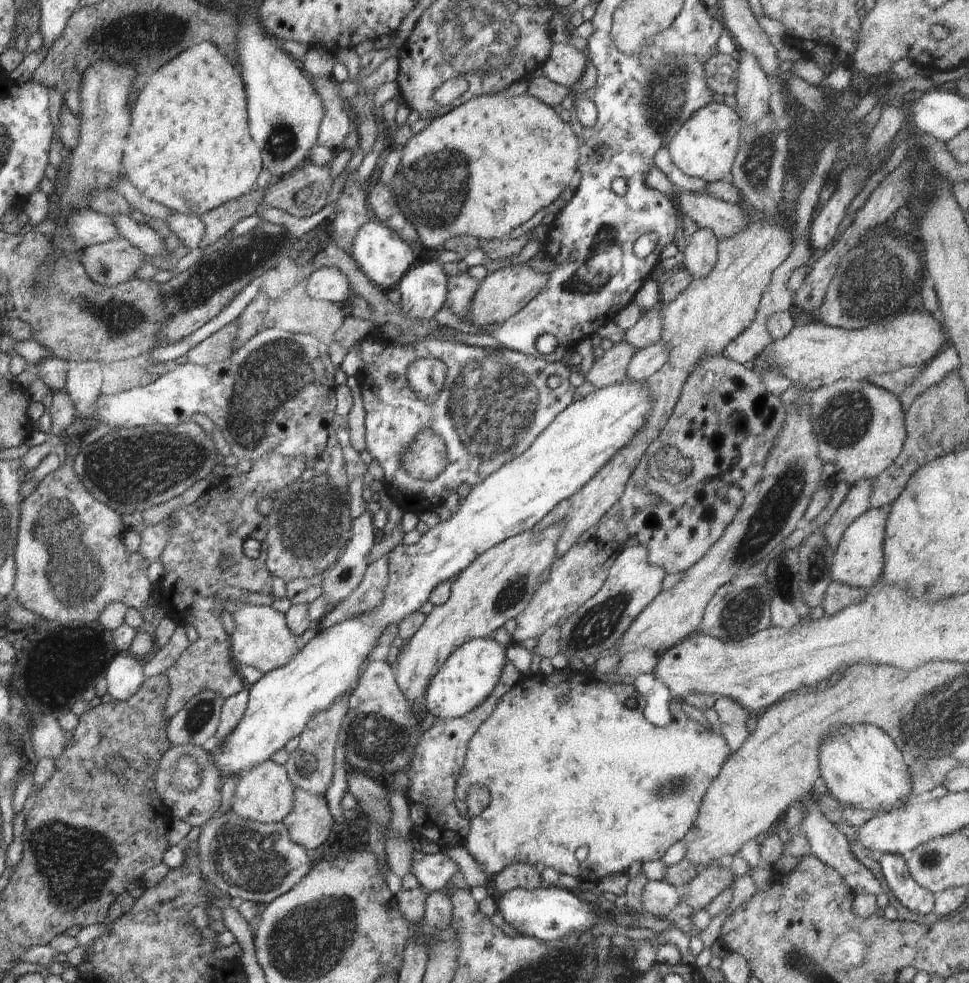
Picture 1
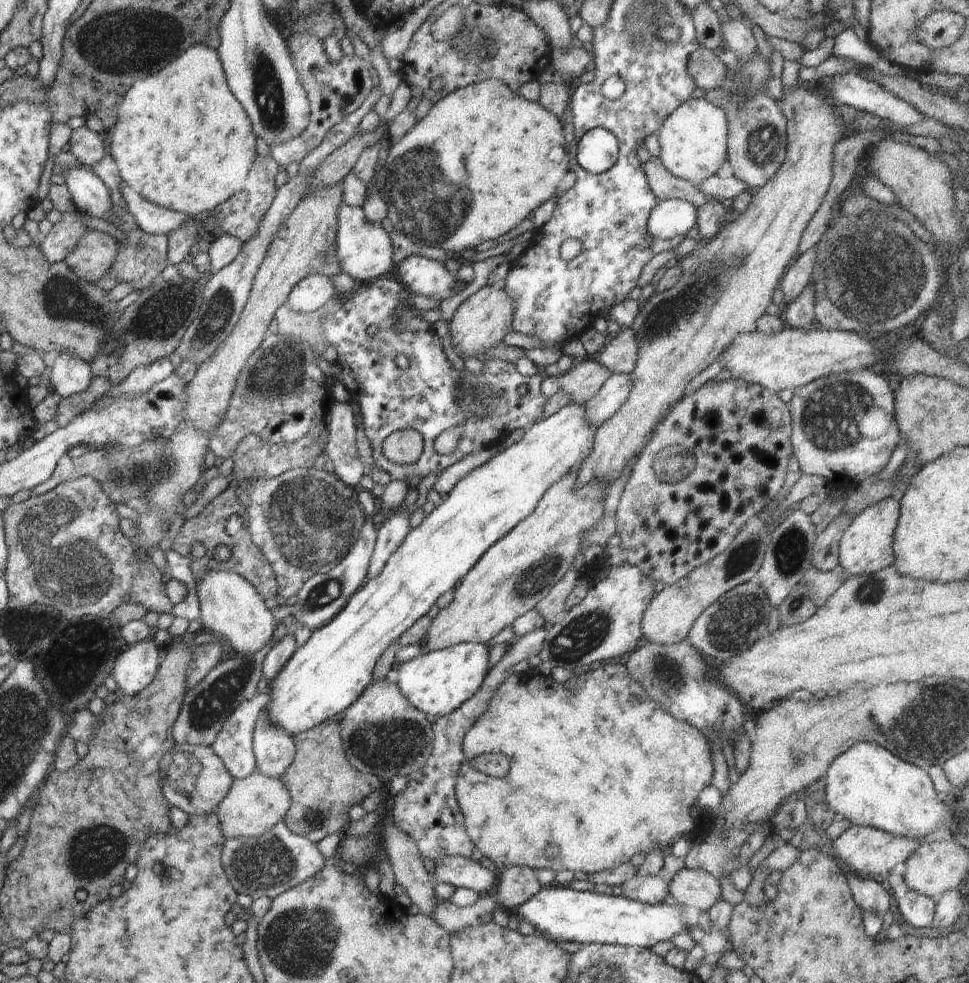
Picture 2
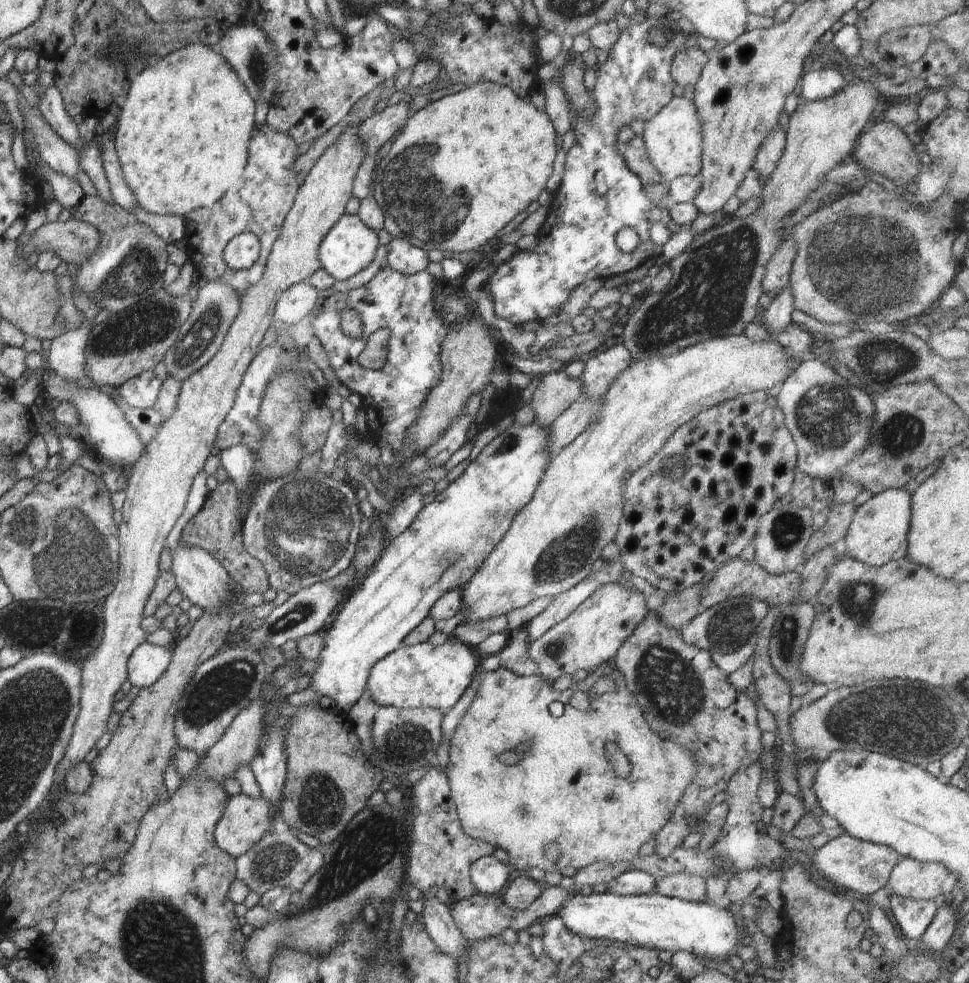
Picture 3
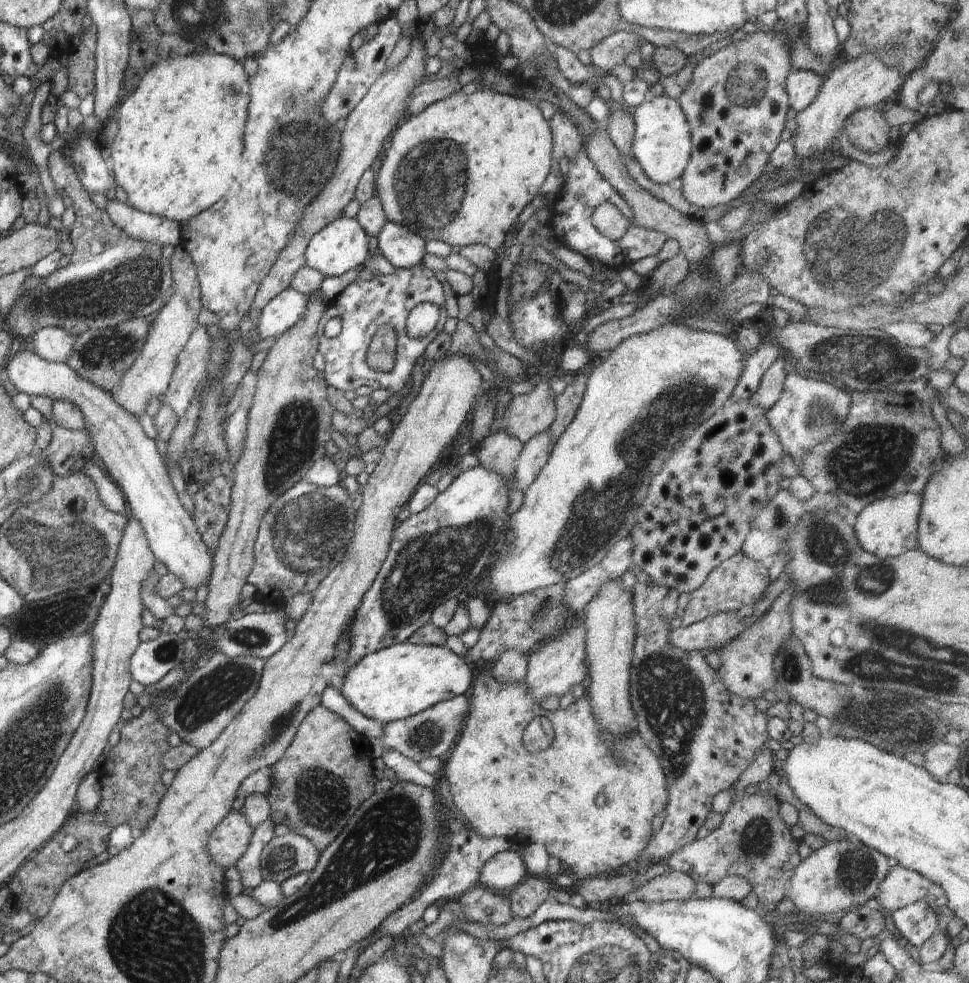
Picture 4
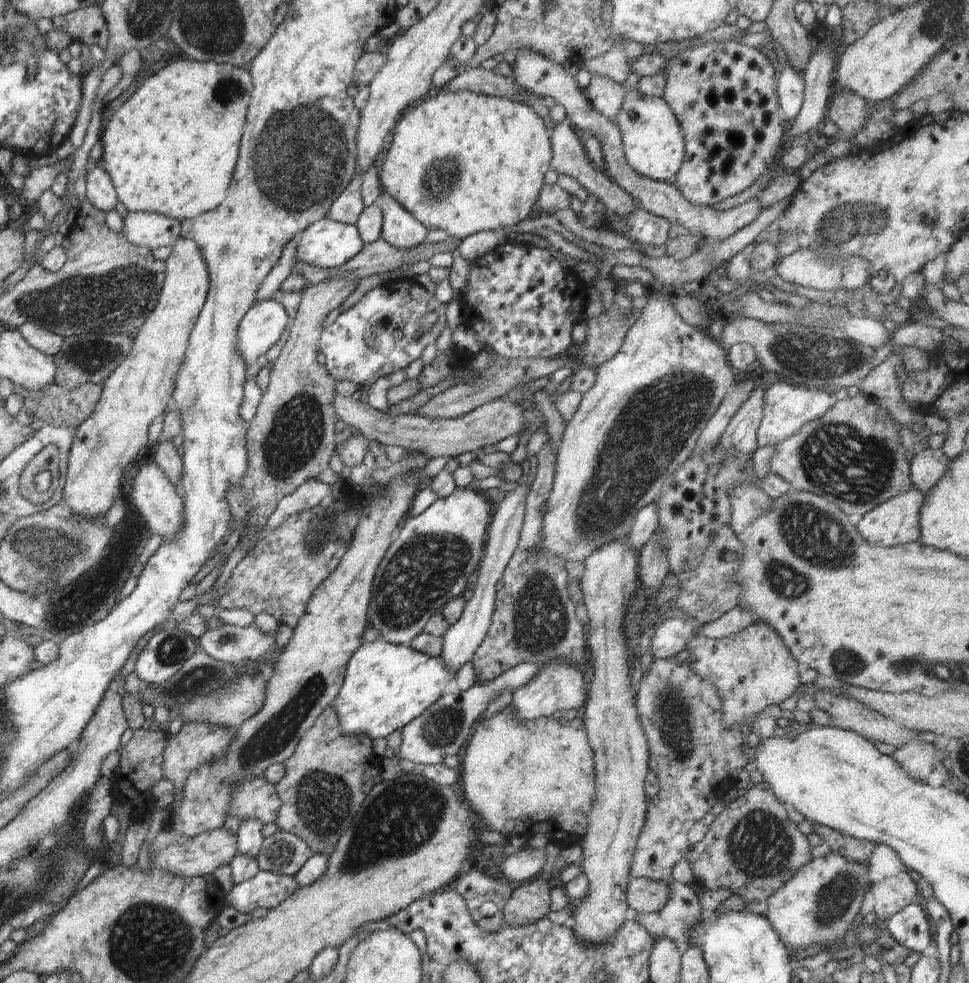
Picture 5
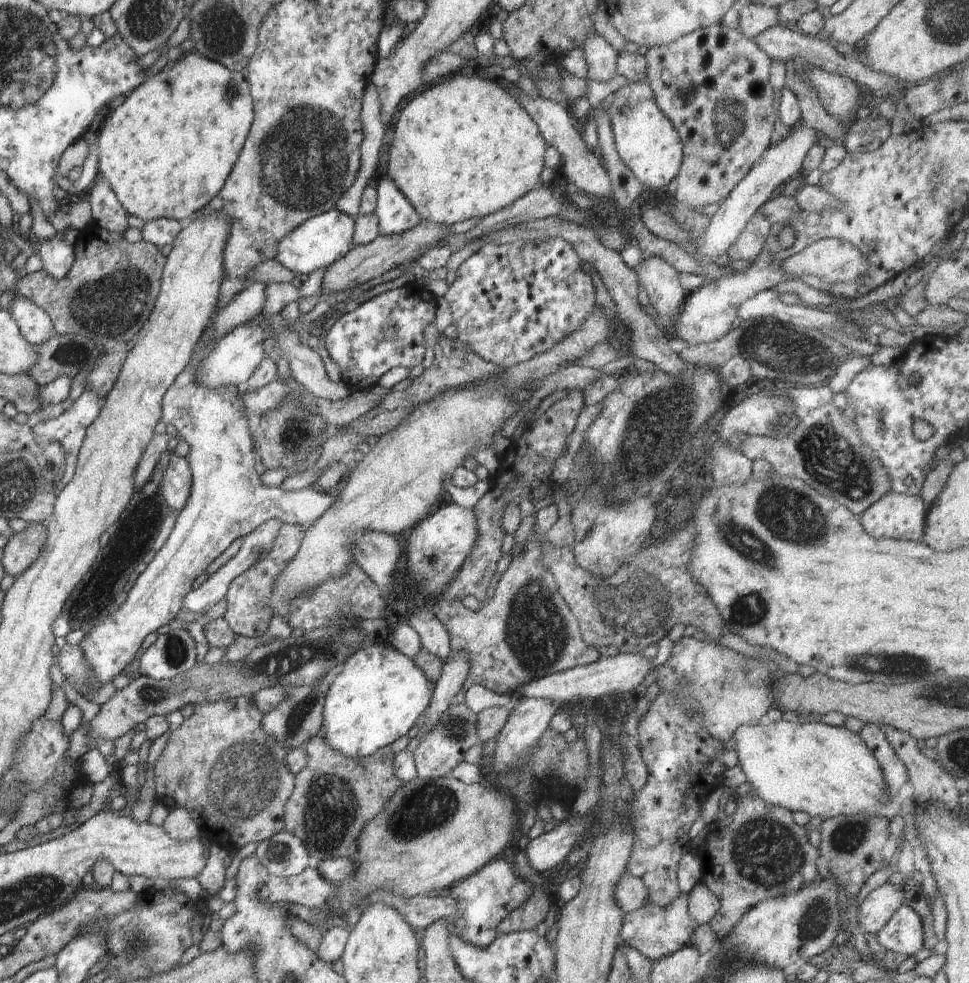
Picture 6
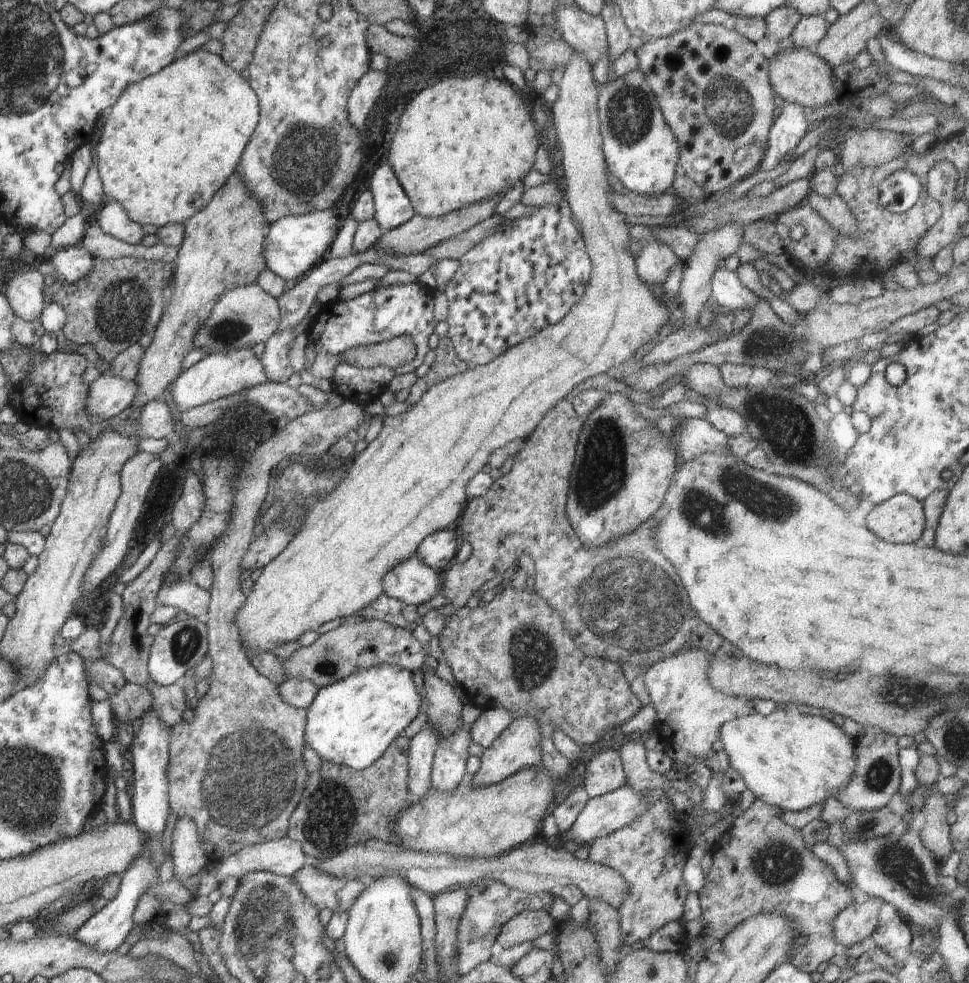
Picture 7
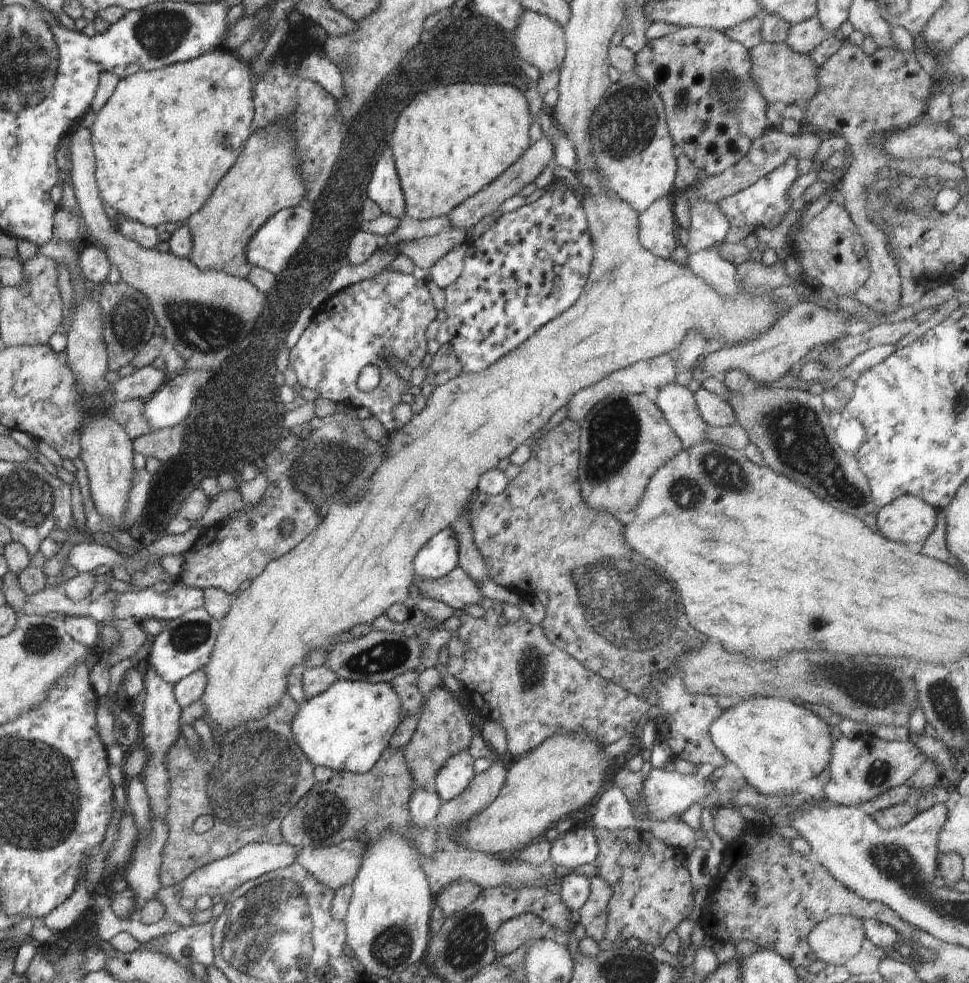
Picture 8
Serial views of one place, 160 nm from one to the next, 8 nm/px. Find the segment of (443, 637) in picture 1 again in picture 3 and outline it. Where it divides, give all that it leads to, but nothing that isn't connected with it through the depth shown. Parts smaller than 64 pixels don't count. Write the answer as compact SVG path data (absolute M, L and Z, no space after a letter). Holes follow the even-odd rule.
M744 333L730 336L716 337L695 345L685 348L684 351L676 353L672 357L654 357L653 359L644 359L641 361L630 361L630 366L609 386L609 389L603 394L605 400L599 417L586 430L575 438L568 446L565 446L558 454L551 457L551 461L547 466L546 472L542 475L538 488L533 494L532 500L514 517L510 528L494 545L493 551L483 560L478 570L467 580L467 583L461 588L461 608L464 608L465 617L459 624L466 622L482 622L482 620L490 620L502 614L508 614L516 608L524 608L526 604L530 604L536 598L542 596L556 596L564 591L574 588L579 582L582 582L592 568L592 564L601 558L604 546L615 540L618 532L618 524L623 513L623 488L626 478L632 474L637 468L646 464L657 452L662 450L663 444L668 437L673 434L675 428L685 425L686 421L692 420L704 409L712 408L715 404L734 398L738 395L745 395L754 391L770 390L773 386L781 384L793 373L793 370L802 362L791 359L791 356L785 351L785 348L776 339L766 339L763 341L750 340Z

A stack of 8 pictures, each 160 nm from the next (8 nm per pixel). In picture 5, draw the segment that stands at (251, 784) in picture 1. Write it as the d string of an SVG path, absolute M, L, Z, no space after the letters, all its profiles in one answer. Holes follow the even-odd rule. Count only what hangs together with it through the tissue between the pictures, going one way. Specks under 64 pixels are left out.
M166 826L150 844L149 853L152 865L165 868L175 875L183 877L212 875L217 868L229 864L237 855L237 836L222 827L188 839L168 830Z

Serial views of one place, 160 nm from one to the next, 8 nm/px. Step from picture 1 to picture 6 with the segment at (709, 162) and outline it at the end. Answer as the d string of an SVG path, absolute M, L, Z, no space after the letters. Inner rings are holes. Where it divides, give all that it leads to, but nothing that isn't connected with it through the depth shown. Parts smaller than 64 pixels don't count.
M648 82L619 88L607 112L618 154L632 174L652 190L666 188L679 173L684 159L683 144L674 125L658 108Z

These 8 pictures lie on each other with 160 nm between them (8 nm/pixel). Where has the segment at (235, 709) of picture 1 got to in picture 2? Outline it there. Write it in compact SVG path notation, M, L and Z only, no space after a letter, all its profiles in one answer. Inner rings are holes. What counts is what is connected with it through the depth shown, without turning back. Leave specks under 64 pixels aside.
M259 692L254 693L251 699L242 701L211 744L234 779L250 776L258 770L253 753L253 732L258 715L268 701L269 696Z

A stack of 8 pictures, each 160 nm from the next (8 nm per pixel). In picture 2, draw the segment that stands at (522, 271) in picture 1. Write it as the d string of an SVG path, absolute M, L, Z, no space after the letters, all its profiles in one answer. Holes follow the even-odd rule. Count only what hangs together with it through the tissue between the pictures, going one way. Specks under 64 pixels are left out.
M498 281L495 284L487 284L477 292L469 296L458 306L452 319L452 342L459 355L473 356L483 353L487 348L493 347L503 340L504 336L512 329L514 314L514 301L505 289L505 282Z

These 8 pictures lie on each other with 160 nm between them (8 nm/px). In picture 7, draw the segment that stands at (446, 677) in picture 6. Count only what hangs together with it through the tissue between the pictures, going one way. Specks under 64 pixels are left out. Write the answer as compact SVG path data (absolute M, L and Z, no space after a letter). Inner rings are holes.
M427 722L414 737L409 746L409 779L411 793L422 798L431 786L431 764L440 740L439 732Z

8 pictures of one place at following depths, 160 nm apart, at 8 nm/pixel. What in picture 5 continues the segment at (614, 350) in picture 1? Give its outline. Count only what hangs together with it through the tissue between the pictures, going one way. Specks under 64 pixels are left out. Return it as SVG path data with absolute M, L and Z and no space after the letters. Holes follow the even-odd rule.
M335 392L334 406L337 415L346 426L360 431L369 441L378 440L387 447L402 446L402 448L418 449L428 460L438 456L456 458L465 452L482 449L491 444L497 444L508 436L518 435L525 427L526 420L523 416L523 407L520 403L508 399L496 399L483 404L472 412L453 419L431 419L420 415L394 415L383 413L351 397L338 396Z

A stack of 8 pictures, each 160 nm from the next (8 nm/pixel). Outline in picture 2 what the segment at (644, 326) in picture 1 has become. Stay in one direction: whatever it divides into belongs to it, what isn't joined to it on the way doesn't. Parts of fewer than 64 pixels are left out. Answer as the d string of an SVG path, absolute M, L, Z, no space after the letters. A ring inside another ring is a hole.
M623 328L616 336L611 336L605 342L601 351L593 358L612 373L632 373L638 362L640 343L636 336L636 329Z

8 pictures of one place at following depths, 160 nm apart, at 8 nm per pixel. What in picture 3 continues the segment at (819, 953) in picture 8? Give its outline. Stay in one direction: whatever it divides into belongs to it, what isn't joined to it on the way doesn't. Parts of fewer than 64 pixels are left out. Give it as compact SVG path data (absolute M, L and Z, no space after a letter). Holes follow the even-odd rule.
M906 857L893 869L887 882L892 893L914 900L934 900L951 872L943 864Z

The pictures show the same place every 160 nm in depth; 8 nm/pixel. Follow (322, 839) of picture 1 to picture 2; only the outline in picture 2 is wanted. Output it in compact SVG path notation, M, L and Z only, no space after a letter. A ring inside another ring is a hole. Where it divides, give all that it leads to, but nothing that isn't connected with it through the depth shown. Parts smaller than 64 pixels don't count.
M328 719L293 736L296 756L281 779L290 793L291 805L283 823L294 833L318 844L329 834L342 836L350 825L348 811L384 785L377 777L356 770L348 762L339 722Z

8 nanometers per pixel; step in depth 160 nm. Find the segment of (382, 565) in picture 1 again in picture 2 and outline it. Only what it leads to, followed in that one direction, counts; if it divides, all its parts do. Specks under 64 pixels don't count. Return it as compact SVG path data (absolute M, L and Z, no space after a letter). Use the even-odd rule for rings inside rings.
M402 507L388 515L387 520L378 528L375 547L366 573L366 583L377 578L394 551L402 544L402 541L410 532L409 518L405 514L405 508Z

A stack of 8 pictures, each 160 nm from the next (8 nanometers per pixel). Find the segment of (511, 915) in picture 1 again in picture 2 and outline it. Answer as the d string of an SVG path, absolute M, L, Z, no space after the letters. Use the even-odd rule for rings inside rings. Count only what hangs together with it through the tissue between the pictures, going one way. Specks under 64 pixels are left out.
M565 884L543 886L538 894L518 905L519 916L536 928L536 934L556 942L600 943L648 949L657 942L670 940L691 927L680 910L667 903L655 905L614 896L575 891Z

